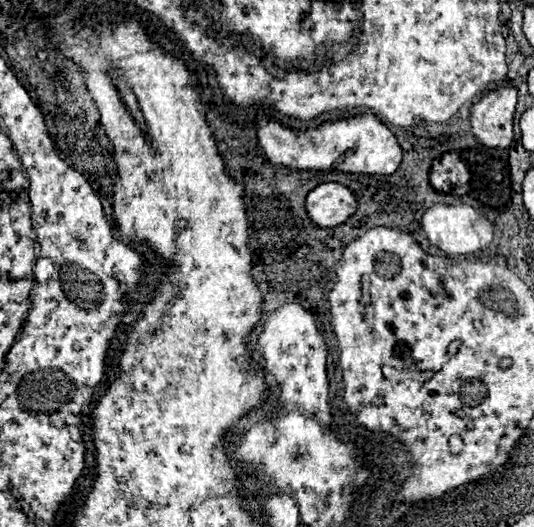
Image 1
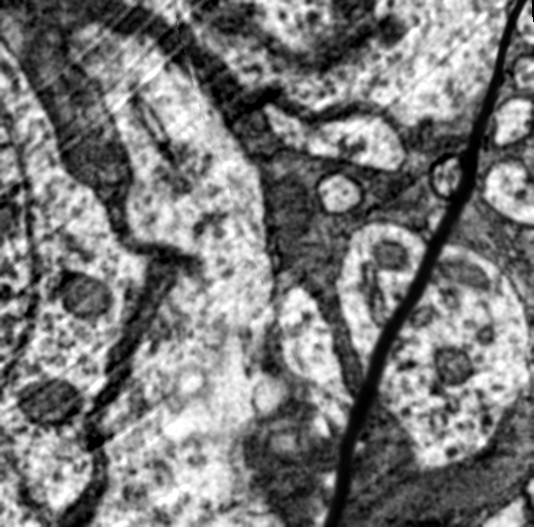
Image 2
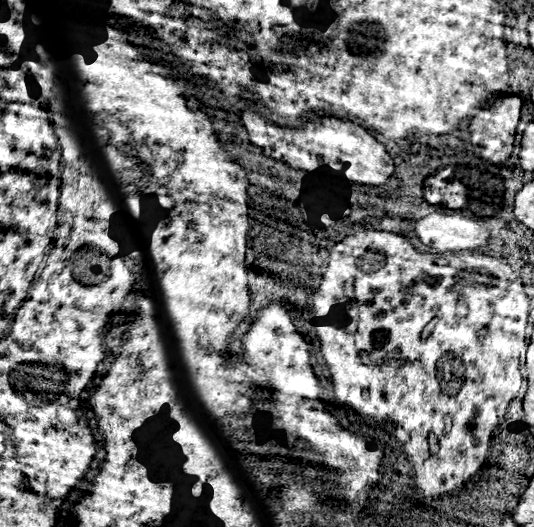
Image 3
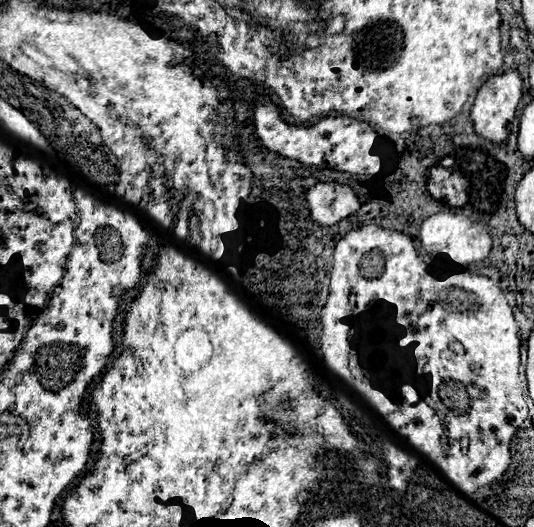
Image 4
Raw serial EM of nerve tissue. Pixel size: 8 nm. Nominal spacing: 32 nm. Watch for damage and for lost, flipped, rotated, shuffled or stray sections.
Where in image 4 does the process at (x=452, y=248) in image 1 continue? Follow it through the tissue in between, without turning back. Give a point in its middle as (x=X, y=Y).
(x=448, y=237)

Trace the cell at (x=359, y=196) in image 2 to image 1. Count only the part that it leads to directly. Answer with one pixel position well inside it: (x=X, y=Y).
(x=331, y=205)

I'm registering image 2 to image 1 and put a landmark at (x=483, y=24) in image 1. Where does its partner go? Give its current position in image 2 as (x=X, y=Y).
(x=493, y=21)

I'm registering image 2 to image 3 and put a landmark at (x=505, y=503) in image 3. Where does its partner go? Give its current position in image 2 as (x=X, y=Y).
(x=518, y=474)

